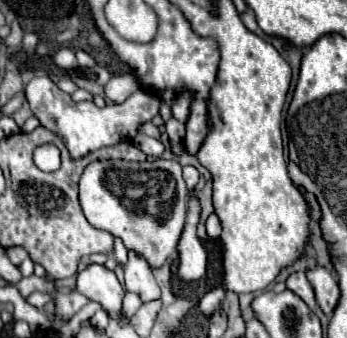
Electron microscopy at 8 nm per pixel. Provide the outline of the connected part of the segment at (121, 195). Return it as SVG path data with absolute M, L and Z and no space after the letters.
M156 159L156 161L96 161L90 163L80 179L80 203L90 225L120 237L128 251L142 255L150 269L162 267L166 259L176 251L180 241L184 221L186 221L186 185L182 179L182 165L176 159Z

